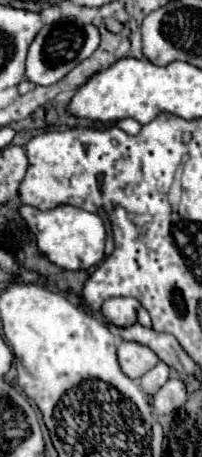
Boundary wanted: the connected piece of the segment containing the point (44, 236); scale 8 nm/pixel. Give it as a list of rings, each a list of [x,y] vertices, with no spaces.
[[[18,204],[20,216],[24,216],[24,222],[30,226],[32,234],[36,236],[38,248],[46,252],[48,260],[64,270],[82,270],[100,264],[104,254],[104,242],[106,242],[106,224],[98,214],[86,212],[82,208],[60,204],[50,210],[40,210],[28,204]]]

